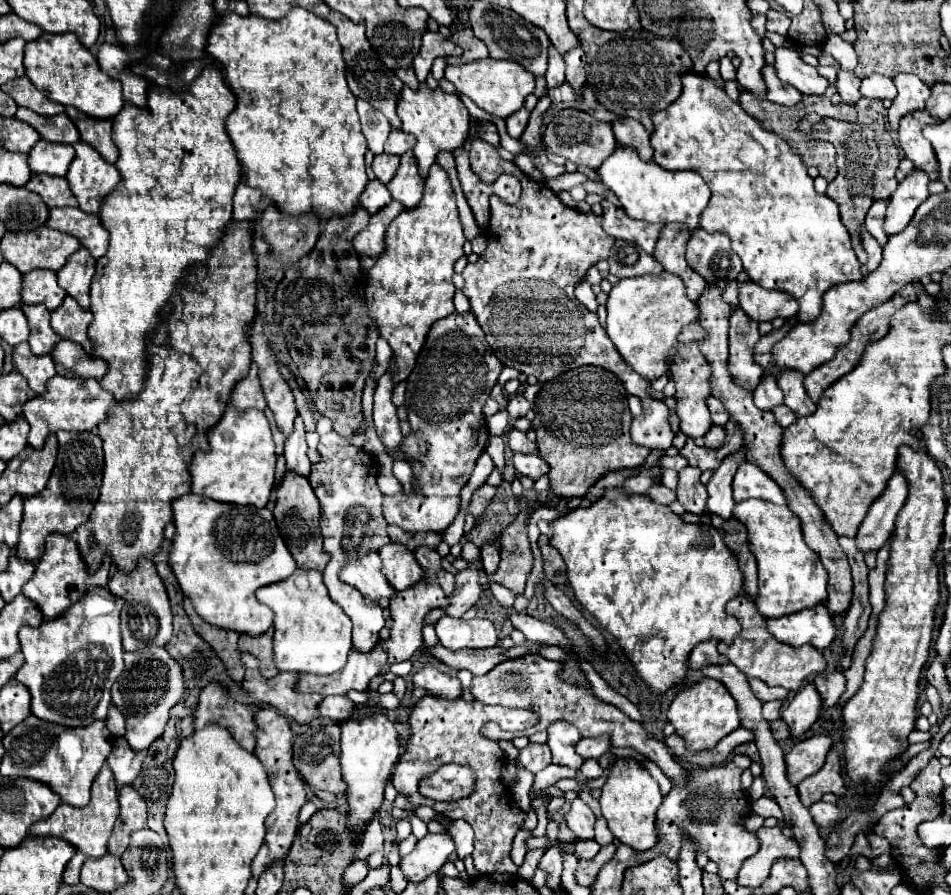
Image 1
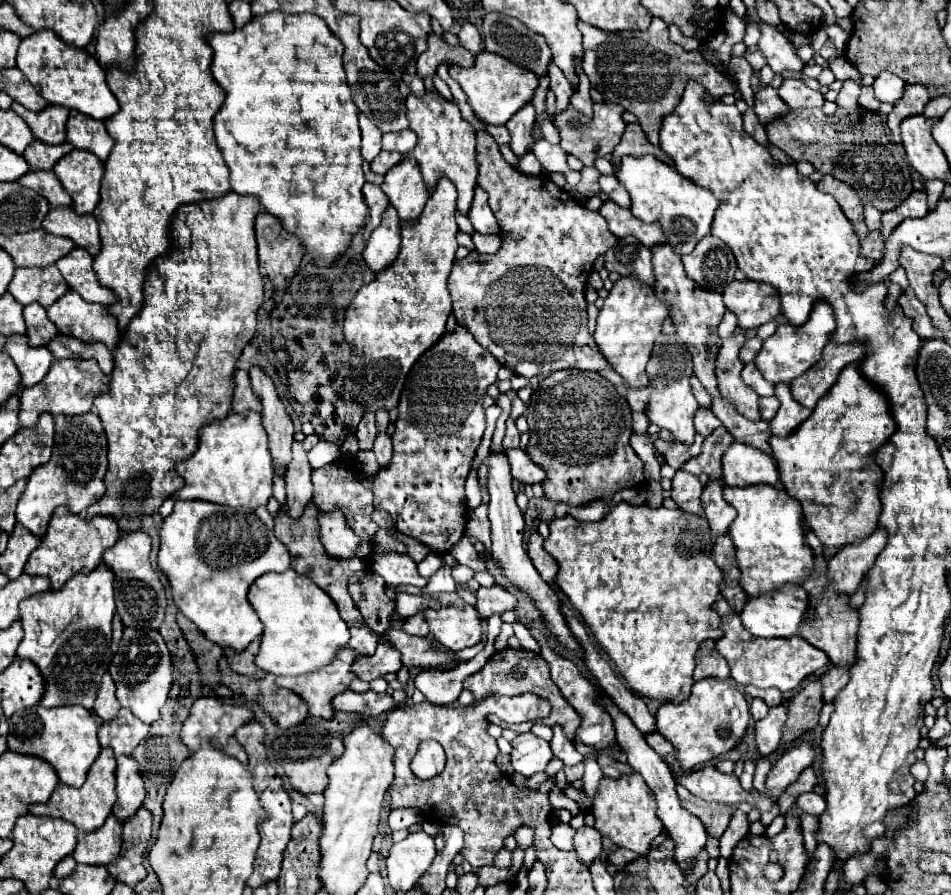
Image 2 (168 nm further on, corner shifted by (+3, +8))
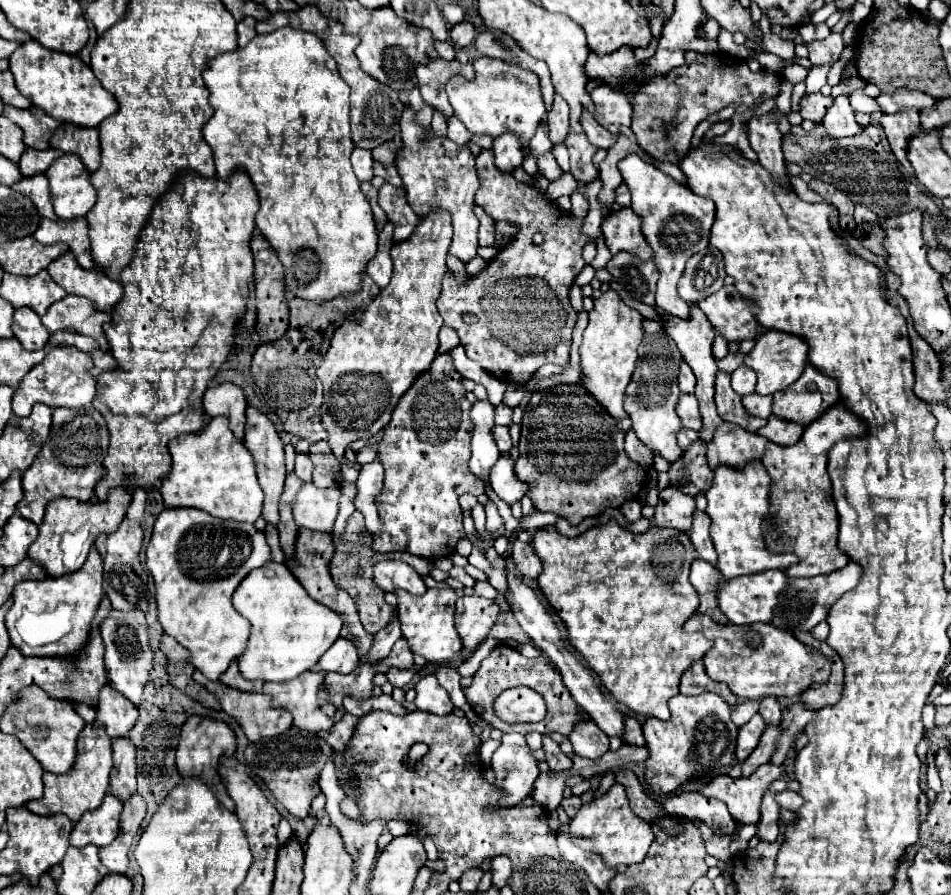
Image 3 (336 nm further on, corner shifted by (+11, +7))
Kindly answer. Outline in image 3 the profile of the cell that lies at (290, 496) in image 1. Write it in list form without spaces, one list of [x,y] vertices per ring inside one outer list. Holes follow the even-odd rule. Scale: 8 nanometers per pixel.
[[[300,529],[298,531],[298,537],[296,537],[296,547],[294,547],[294,553],[290,557],[286,557],[286,567],[294,573],[294,577],[302,583],[302,587],[308,591],[308,595],[312,599],[316,599],[318,603],[326,605],[328,609],[332,609],[334,613],[340,615],[340,619],[344,621],[344,629],[342,629],[342,637],[356,643],[358,647],[358,653],[360,655],[368,655],[368,649],[372,647],[372,635],[368,635],[368,631],[364,631],[362,623],[360,623],[360,617],[358,617],[358,611],[354,607],[354,601],[350,599],[350,595],[346,595],[346,591],[338,589],[332,581],[332,575],[330,575],[330,561],[332,561],[332,555],[334,555],[334,543],[332,543],[332,535],[324,535],[324,537],[316,537],[314,531],[308,531],[308,529]]]

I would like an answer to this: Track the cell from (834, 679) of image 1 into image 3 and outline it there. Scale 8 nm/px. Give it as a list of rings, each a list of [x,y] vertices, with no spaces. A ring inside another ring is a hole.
[[[774,725],[774,727],[766,727],[766,733],[760,739],[760,745],[756,751],[752,751],[752,755],[742,763],[742,773],[750,775],[752,771],[756,771],[760,765],[768,763],[770,757],[776,751],[776,739],[782,735],[782,725]]]

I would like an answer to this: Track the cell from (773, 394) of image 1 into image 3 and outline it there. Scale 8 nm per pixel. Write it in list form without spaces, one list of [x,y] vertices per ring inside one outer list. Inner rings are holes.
[[[740,365],[732,373],[732,389],[738,395],[750,395],[750,393],[754,393],[754,385],[756,385],[756,373],[750,367]]]

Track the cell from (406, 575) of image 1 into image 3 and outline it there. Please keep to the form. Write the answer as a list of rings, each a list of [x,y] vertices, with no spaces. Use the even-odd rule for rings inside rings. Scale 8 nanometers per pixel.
[[[380,561],[374,565],[374,581],[382,591],[394,591],[404,589],[414,595],[422,595],[426,591],[426,585],[422,577],[402,561]]]

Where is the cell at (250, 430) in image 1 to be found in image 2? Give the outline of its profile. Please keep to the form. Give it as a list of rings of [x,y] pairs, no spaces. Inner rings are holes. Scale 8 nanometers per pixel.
[[[244,410],[240,414],[230,412],[224,420],[208,424],[200,432],[200,448],[189,458],[178,460],[176,470],[186,484],[159,508],[163,518],[171,514],[175,500],[204,500],[246,508],[264,506],[272,496],[274,470],[260,414],[252,410]]]

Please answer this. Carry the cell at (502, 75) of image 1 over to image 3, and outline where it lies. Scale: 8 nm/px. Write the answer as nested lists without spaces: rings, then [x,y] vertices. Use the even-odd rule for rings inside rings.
[[[478,57],[472,61],[472,65],[476,71],[476,77],[472,81],[464,75],[456,75],[446,83],[454,115],[466,125],[470,133],[482,133],[490,137],[498,137],[504,131],[516,133],[522,139],[524,149],[528,153],[528,143],[534,137],[538,123],[546,113],[538,77],[532,71],[508,65],[492,57]]]

